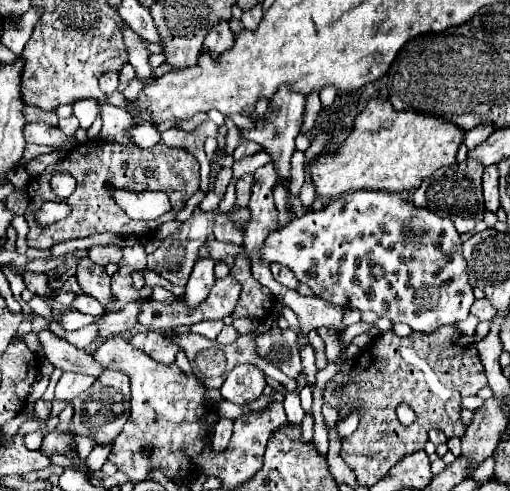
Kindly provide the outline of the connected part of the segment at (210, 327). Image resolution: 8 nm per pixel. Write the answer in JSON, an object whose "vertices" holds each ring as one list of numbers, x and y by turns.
{"vertices":[[204,320,204,322,198,322,196,326,192,326,190,330,194,332,194,334,200,334,200,336,204,336,204,338,210,338,210,340,216,340,216,336,220,334,220,330,222,330,222,320]]}

